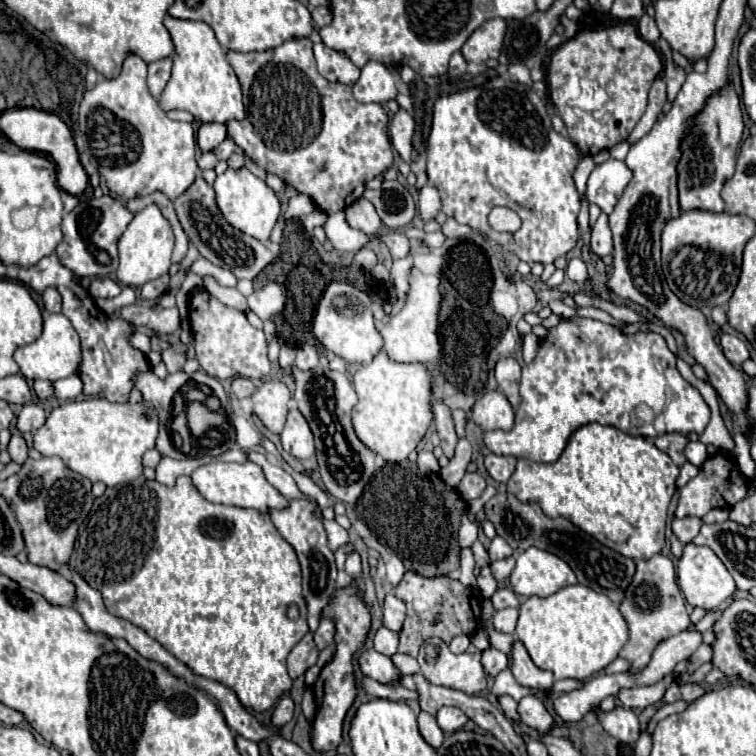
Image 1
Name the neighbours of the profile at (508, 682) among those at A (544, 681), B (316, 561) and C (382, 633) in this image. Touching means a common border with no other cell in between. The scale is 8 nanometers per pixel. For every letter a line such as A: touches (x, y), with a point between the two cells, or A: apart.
A: touches (522, 685)
B: apart
C: apart

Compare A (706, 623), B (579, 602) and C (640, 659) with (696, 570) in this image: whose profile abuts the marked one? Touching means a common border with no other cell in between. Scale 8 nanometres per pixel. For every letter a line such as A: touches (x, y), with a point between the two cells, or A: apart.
A: touches (716, 609)
B: apart
C: touches (680, 589)

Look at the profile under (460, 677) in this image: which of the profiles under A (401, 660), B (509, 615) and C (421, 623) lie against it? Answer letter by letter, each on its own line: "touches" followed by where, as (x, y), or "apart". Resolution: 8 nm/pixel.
A: touches (418, 664)
B: apart
C: touches (431, 638)

